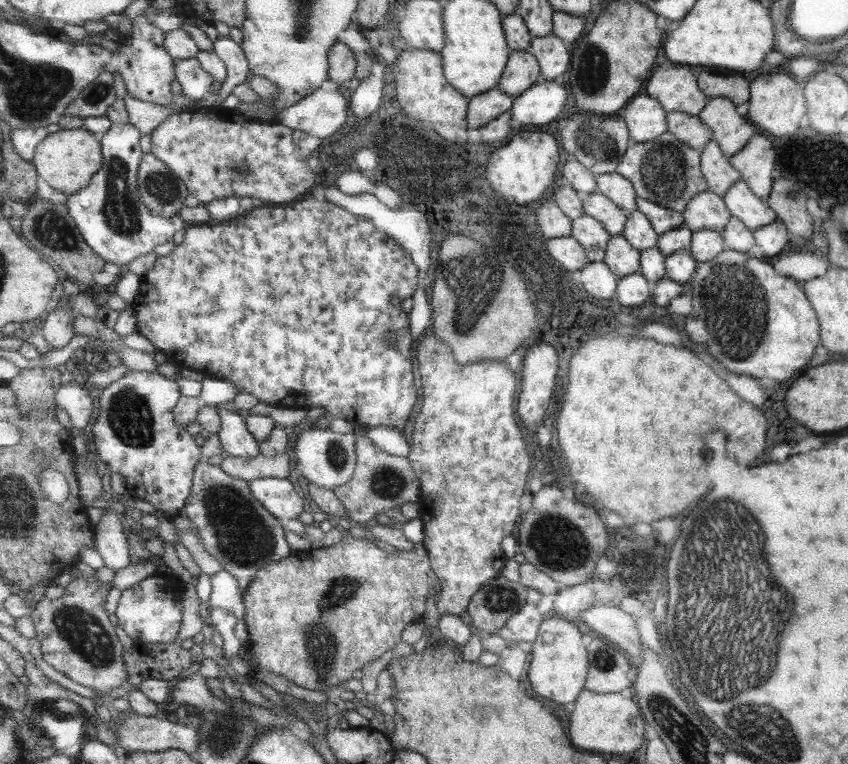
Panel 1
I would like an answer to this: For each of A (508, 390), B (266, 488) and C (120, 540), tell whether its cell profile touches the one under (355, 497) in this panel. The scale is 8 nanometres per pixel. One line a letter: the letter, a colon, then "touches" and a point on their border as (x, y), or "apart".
A: touches (416, 477)
B: apart
C: apart

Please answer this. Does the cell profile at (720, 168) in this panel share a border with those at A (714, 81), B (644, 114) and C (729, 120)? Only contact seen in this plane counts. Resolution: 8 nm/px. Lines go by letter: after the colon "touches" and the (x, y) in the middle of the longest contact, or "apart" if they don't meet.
A: apart
B: apart
C: touches (719, 147)

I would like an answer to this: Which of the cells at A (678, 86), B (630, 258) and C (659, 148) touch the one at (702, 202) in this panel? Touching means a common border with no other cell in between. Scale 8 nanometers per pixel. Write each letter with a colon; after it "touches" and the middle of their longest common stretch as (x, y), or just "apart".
A: apart
B: apart
C: touches (692, 197)

